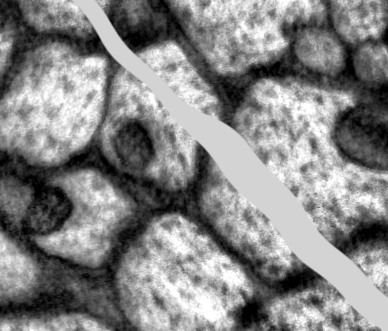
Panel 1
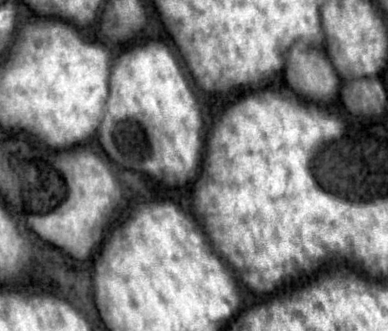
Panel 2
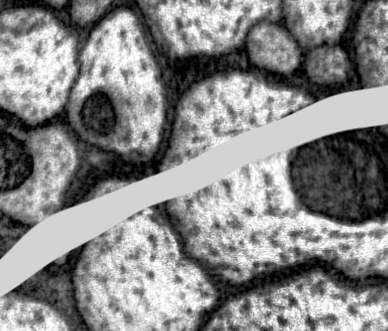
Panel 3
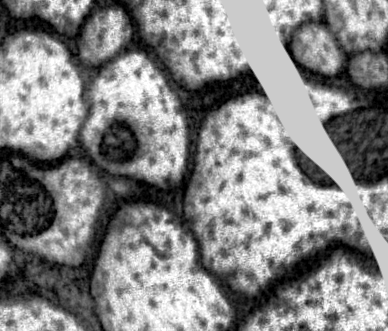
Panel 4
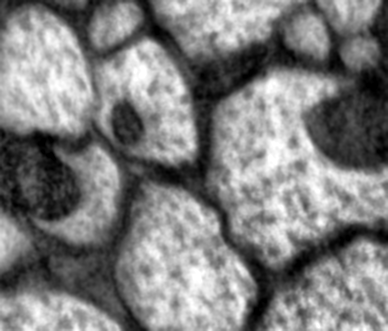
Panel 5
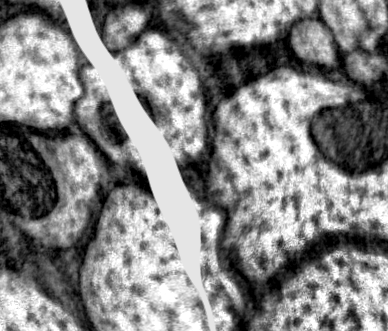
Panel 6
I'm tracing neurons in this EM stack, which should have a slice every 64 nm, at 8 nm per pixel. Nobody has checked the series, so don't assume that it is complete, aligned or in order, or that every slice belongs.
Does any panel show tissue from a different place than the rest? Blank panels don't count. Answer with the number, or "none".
none

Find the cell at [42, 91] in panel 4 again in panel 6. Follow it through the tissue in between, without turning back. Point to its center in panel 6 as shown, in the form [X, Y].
[27, 78]

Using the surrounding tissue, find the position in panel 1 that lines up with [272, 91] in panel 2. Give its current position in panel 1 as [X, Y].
[284, 68]

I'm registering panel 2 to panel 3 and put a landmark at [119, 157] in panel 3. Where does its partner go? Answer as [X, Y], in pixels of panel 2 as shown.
[152, 176]

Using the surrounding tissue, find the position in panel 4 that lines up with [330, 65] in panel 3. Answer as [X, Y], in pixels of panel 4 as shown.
[376, 75]

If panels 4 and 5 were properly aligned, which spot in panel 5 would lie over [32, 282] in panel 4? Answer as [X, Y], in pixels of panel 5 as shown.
[53, 275]

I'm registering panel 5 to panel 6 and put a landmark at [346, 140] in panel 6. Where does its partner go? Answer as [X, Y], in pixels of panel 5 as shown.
[341, 131]

